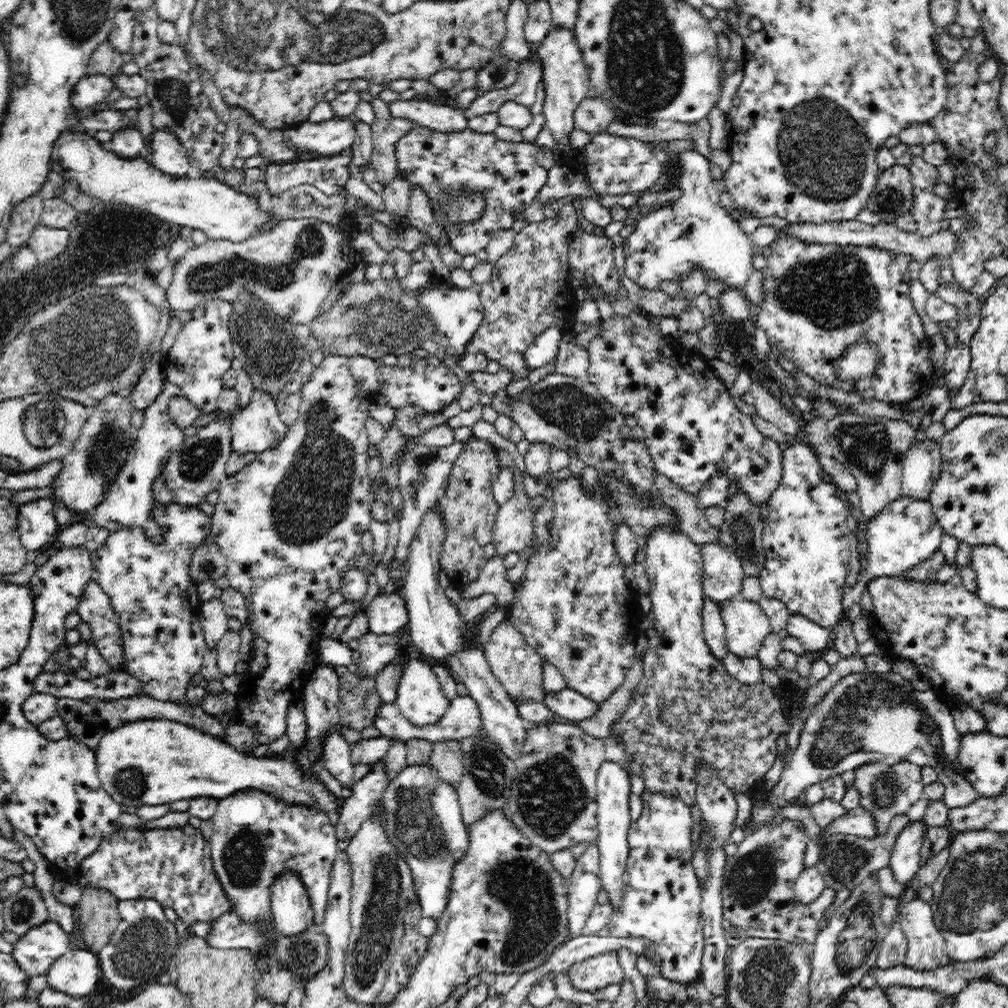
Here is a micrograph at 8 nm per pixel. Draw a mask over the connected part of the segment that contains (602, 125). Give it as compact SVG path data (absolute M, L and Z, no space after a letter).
M588 96L573 110L574 126L589 134L604 133L608 124L616 119L614 115L614 109L601 97Z

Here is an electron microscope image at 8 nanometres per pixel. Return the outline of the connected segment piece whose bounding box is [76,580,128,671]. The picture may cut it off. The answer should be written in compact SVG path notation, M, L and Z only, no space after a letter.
M90 580L86 584L76 612L82 622L90 628L90 643L94 644L108 664L114 670L128 670L118 615L97 582Z

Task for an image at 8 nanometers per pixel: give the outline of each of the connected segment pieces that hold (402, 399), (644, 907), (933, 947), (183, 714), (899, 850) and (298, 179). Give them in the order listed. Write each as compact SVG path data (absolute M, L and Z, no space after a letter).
M433 355L429 359L414 357L412 364L399 368L395 363L378 367L379 392L392 408L402 408L406 404L416 404L426 413L442 413L447 405L456 401L460 392L460 381Z
M644 790L641 795L642 812L632 820L627 832L628 854L624 878L624 901L618 912L613 912L607 928L612 937L646 937L650 946L646 956L661 966L664 978L687 984L689 980L698 981L703 953L703 920L701 919L701 889L691 858L692 820L691 806L685 804L680 796L653 794Z
M919 899L905 902L902 912L896 917L896 922L900 925L907 940L906 952L901 964L918 972L938 968L940 958L945 954L945 938L939 928L936 928L935 921L932 920L930 903Z
M136 695L128 698L117 699L99 699L98 697L88 697L85 699L73 699L68 697L60 697L57 700L57 716L64 721L67 728L67 738L76 741L76 743L84 744L94 755L97 754L100 740L124 726L124 724L152 719L172 720L177 723L186 724L207 735L215 736L220 740L226 738L223 731L223 723L217 718L202 712L194 705L184 705L180 702L163 701L146 695Z
M912 820L895 836L894 848L890 854L889 867L896 880L905 885L919 869L920 850L927 834L927 825L921 820Z
M350 148L344 150L344 152L334 155L332 157L318 157L317 159L308 160L296 160L289 162L270 162L265 167L265 188L271 196L280 196L282 192L294 188L300 184L311 184L314 188L317 188L326 196L332 196L344 189L344 185L349 180L348 169L346 169L346 163L350 162Z

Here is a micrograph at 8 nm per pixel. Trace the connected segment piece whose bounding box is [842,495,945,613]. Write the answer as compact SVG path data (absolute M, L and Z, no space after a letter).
M902 495L890 502L867 526L867 574L858 575L859 580L854 585L844 586L842 612L848 612L853 604L859 603L863 591L867 589L868 581L873 578L901 576L916 564L933 558L935 553L939 552L944 533L928 499L913 499Z

